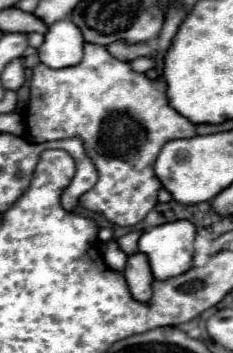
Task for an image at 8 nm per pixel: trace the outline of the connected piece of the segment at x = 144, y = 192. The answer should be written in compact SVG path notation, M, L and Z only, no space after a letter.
M98 44L84 46L84 60L78 66L52 70L44 64L38 64L34 68L30 80L26 126L36 142L62 140L72 136L80 136L86 142L88 156L92 156L92 162L98 168L98 182L92 190L82 194L80 204L86 210L102 212L116 226L134 226L156 206L158 190L162 184L154 174L154 162L160 148L170 140L196 136L194 124L170 106L166 96L166 82L162 78L148 80L144 74L134 72L128 62L118 62L112 58L108 50Z

